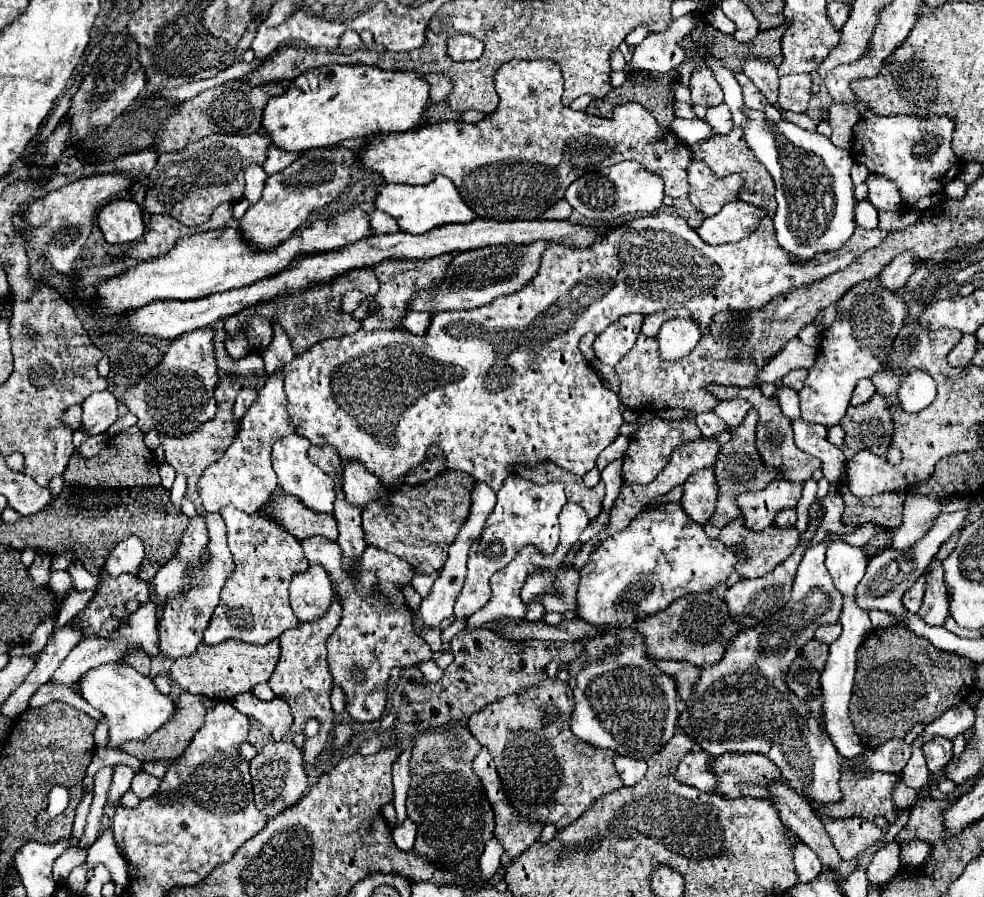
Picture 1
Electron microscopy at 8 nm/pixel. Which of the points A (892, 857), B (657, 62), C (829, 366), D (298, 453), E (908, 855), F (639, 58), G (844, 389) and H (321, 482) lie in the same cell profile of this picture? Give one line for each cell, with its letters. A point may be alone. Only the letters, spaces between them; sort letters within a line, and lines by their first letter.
A
B F
C G
D H
E

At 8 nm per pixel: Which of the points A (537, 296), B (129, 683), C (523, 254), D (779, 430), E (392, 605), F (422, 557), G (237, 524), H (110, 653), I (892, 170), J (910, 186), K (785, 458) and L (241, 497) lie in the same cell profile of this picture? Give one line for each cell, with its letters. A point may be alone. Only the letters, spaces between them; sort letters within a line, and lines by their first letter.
A
B
C
D K
E
F
G
H
I J
L

